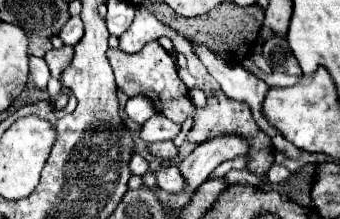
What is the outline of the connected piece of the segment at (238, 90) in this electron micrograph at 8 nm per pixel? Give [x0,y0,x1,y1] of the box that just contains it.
[192,44,300,158]

